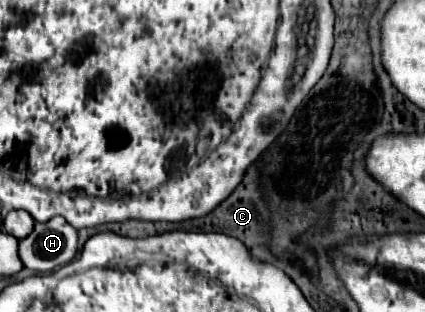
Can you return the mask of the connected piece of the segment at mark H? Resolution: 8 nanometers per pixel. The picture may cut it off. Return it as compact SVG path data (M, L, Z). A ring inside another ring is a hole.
M53 217L47 223L35 223L33 233L19 241L19 259L35 273L55 271L59 265L67 265L77 253L77 229L69 227L63 217Z

